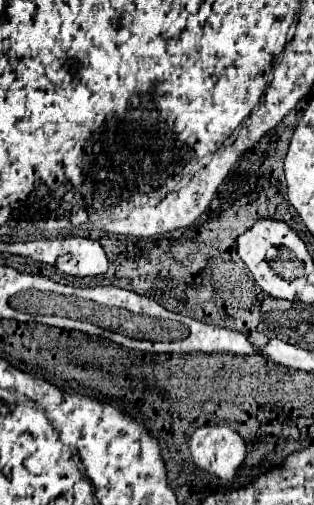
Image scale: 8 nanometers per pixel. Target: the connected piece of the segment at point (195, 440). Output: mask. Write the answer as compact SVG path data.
M228 426L198 428L188 440L188 450L200 470L214 474L222 482L234 480L246 460L246 442Z

